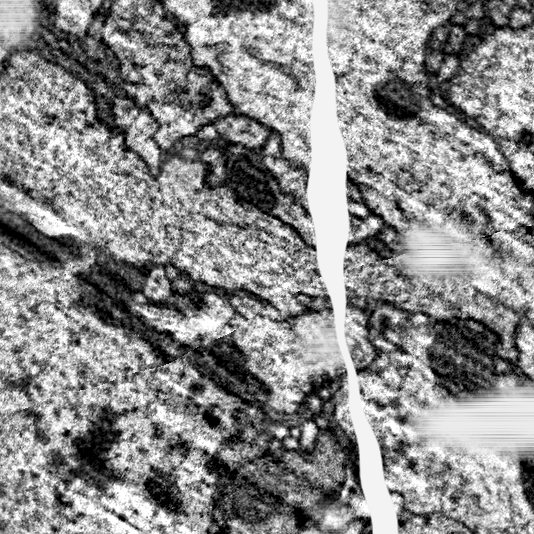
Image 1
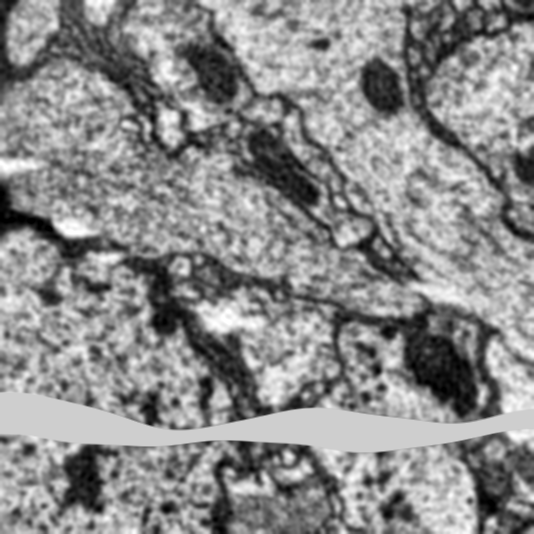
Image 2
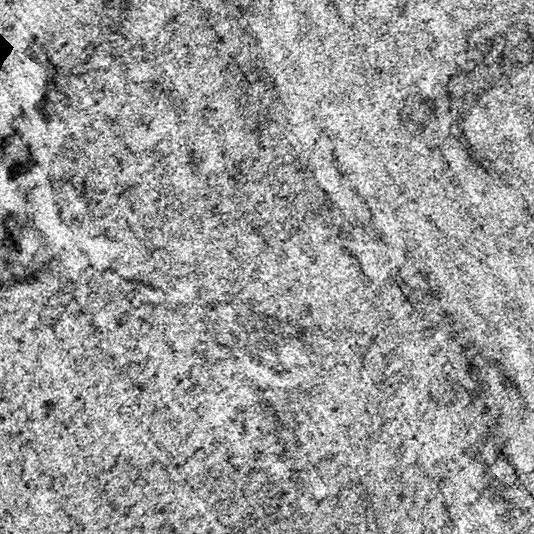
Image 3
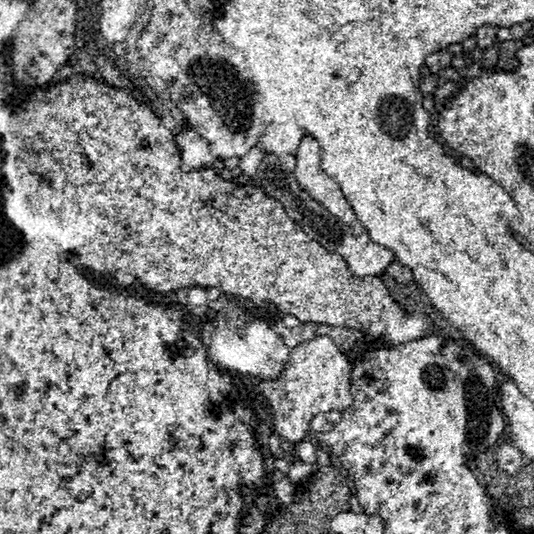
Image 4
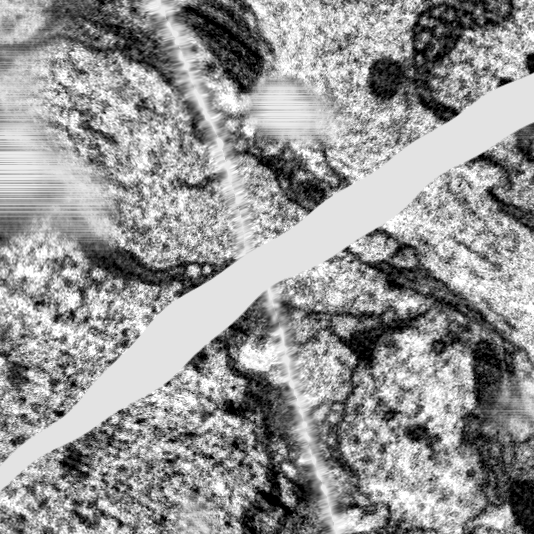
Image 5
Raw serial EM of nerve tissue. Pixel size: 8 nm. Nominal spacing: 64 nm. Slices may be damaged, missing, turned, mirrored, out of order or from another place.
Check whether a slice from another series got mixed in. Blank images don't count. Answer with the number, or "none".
none

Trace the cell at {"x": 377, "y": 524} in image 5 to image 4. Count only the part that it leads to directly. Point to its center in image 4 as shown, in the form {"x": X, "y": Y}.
{"x": 351, "y": 530}

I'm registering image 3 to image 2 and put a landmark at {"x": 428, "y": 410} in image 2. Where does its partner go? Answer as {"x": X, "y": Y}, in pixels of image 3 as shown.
{"x": 461, "y": 471}

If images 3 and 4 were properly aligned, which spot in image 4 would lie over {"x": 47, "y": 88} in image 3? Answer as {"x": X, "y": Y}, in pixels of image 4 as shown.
{"x": 1, "y": 79}

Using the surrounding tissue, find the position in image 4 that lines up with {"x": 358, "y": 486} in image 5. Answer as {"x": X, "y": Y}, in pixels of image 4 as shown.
{"x": 360, "y": 495}

